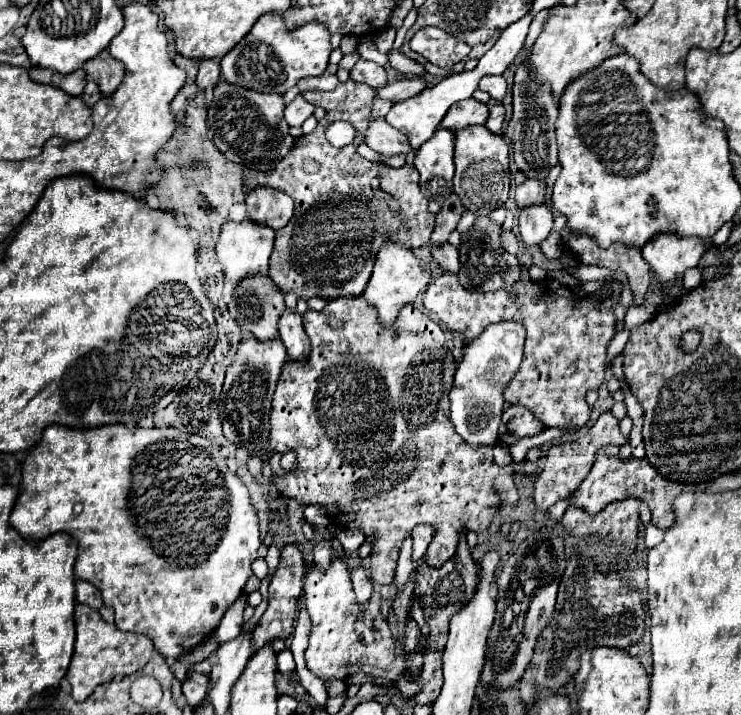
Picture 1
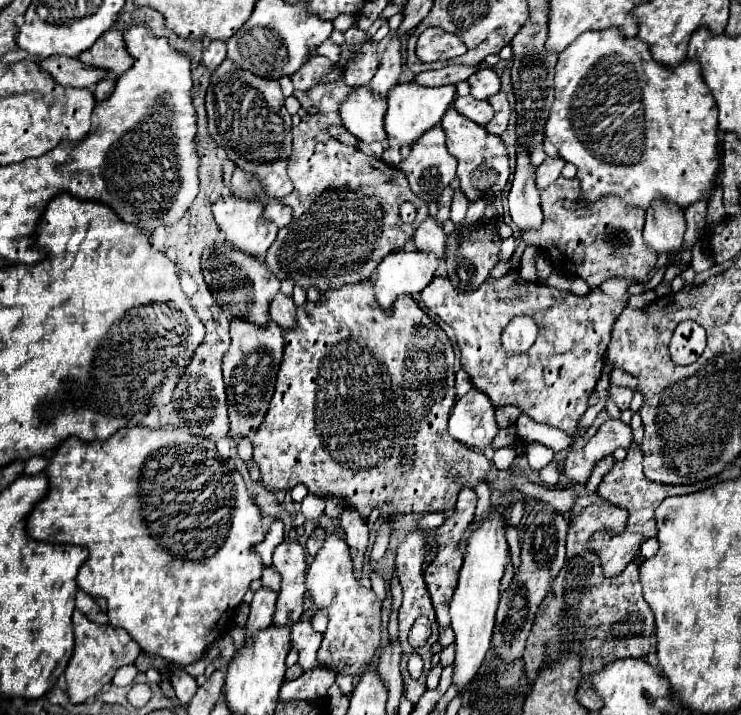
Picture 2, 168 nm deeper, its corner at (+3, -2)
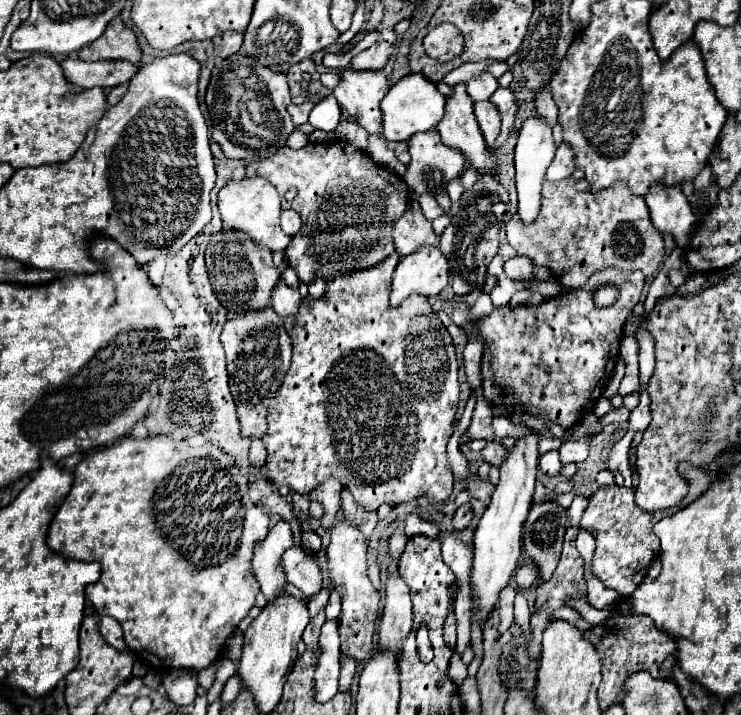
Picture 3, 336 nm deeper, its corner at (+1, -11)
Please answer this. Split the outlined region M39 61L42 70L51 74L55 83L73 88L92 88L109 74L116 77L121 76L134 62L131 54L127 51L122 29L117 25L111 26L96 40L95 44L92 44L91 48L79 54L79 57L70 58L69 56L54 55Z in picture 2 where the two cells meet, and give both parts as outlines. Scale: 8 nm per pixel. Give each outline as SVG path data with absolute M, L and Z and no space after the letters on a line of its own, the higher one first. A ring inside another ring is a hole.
M117 25L111 26L78 58L85 64L108 70L109 74L116 77L121 76L134 62L127 51L122 29Z
M54 55L39 61L42 70L62 86L92 88L109 75L108 70L85 64L78 57Z

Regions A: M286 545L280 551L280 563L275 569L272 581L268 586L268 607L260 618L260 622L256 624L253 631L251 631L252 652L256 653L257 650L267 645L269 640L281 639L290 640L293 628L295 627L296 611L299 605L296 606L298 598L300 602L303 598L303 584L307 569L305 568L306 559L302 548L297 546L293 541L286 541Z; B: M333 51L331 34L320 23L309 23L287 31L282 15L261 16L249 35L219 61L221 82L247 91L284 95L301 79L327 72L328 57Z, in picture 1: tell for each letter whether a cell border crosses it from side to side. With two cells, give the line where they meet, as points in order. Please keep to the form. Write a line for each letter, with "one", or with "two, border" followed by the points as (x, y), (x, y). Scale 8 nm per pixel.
A: one
B: one

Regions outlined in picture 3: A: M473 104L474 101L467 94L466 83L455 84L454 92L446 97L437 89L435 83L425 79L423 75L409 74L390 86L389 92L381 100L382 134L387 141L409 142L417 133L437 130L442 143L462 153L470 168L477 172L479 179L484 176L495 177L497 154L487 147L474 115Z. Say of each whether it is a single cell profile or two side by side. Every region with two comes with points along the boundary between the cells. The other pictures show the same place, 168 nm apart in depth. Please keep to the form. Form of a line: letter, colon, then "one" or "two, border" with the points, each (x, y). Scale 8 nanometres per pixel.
A: two, border (446, 97), (444, 114), (436, 124), (436, 129)

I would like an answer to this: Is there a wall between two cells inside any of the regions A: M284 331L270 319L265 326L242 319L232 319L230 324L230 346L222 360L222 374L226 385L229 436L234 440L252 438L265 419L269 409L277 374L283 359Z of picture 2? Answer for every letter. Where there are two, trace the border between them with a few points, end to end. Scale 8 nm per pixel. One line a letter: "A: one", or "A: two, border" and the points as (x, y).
A: one

